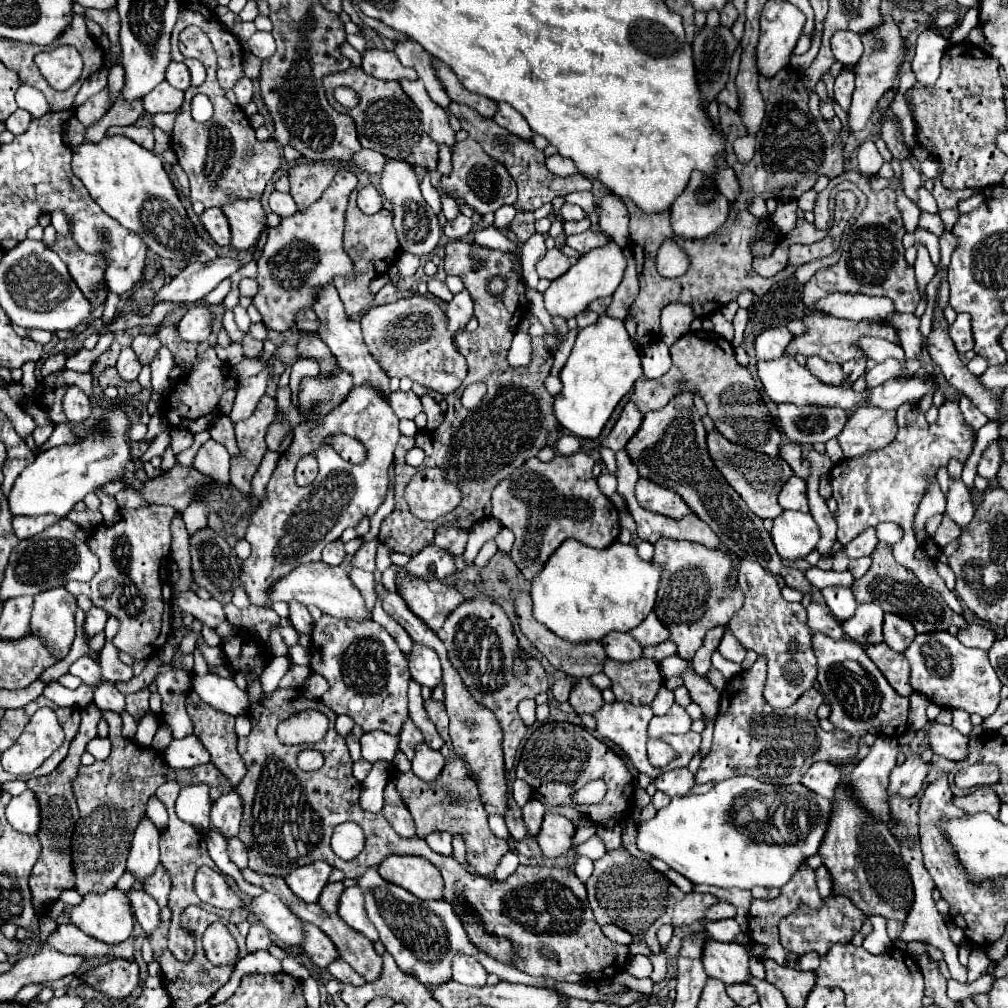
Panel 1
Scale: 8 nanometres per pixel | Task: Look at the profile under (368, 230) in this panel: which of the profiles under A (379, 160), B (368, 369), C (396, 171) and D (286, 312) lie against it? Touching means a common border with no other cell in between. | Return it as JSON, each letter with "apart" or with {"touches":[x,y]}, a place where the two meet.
{"A":{"touches":[364,172]},"B":{"touches":[337,292]},"C":{"touches":[395,231]},"D":{"touches":[343,234]}}

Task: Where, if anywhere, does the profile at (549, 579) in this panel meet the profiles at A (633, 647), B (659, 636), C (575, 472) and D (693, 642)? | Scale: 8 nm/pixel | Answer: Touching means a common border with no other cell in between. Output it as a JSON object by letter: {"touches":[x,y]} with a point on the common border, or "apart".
{"A":{"touches":[613,632]},"B":{"touches":[640,623]},"C":{"touches":[563,543]},"D":{"touches":[659,581]}}

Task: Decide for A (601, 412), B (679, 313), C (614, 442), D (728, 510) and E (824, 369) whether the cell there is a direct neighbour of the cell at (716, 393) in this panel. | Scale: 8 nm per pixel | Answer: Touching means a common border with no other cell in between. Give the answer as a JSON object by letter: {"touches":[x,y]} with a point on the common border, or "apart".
{"A":{"touches":[635,381]},"B":{"touches":[680,337]},"C":{"touches":[637,406]},"D":{"touches":[670,399]},"E":"apart"}

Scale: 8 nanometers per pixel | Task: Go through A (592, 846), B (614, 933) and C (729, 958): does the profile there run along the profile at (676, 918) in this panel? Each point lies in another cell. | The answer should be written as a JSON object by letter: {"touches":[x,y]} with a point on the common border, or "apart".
{"A":{"touches":[602,856]},"B":{"touches":[618,927]},"C":"apart"}

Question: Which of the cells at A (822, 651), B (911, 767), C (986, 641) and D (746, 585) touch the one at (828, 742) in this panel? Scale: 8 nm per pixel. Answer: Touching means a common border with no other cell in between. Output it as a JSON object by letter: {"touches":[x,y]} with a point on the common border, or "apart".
{"A":{"touches":[821,693]},"B":"apart","C":"apart","D":{"touches":[763,689]}}

